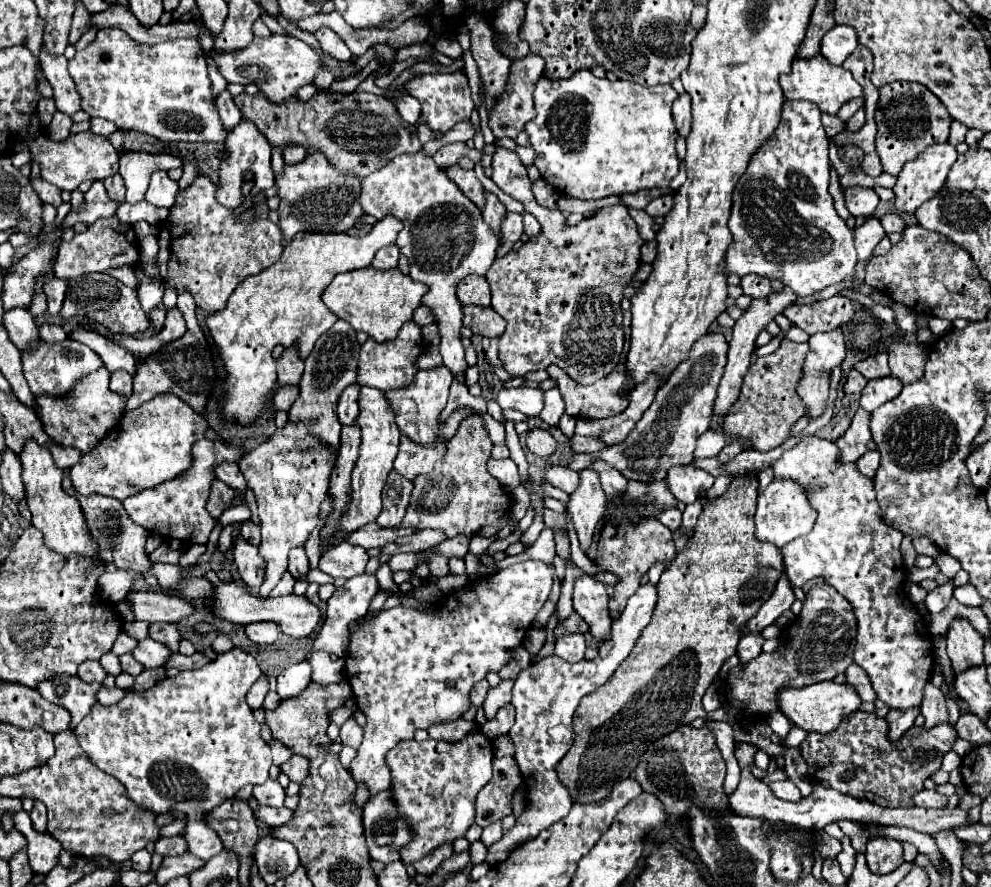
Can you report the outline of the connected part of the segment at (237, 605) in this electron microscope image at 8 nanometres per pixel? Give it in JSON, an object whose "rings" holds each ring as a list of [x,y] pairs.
{"rings":[[[212,574],[214,580],[214,602],[212,602],[212,612],[214,616],[228,620],[228,622],[238,622],[238,624],[252,624],[252,622],[276,622],[280,626],[280,630],[288,636],[294,638],[304,638],[316,632],[316,628],[320,626],[320,622],[324,622],[324,616],[320,614],[318,606],[312,604],[306,596],[296,596],[296,594],[288,594],[288,596],[280,596],[280,598],[260,598],[260,596],[252,596],[244,586],[240,584],[222,584],[216,574]]]}

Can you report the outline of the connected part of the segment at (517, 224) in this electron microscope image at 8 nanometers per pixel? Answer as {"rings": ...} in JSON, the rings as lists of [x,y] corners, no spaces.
{"rings":[[[506,212],[502,218],[502,226],[500,226],[500,248],[496,252],[498,258],[502,258],[504,254],[508,254],[514,246],[516,240],[520,240],[524,228],[522,228],[522,216],[516,212]]]}

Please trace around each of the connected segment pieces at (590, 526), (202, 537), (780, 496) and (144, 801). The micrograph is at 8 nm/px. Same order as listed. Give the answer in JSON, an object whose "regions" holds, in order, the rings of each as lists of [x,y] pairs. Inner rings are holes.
{"regions":[[[[586,468],[580,472],[580,484],[568,500],[568,514],[572,518],[576,536],[580,540],[580,548],[584,552],[590,550],[592,536],[598,520],[606,508],[606,494],[600,486],[598,472]]],[[[202,438],[198,444],[194,444],[194,464],[178,478],[166,480],[160,486],[154,486],[150,490],[138,492],[130,498],[126,498],[122,504],[130,516],[132,522],[140,524],[148,532],[158,532],[164,538],[182,540],[182,544],[206,544],[208,536],[214,528],[214,518],[206,512],[206,500],[210,492],[210,484],[216,478],[214,468],[222,460],[238,460],[242,456],[242,450],[232,444],[220,444],[216,440]]],[[[774,480],[770,486],[758,494],[758,508],[756,508],[756,540],[774,544],[776,548],[782,548],[790,544],[794,538],[808,534],[814,526],[816,512],[810,508],[806,500],[806,492],[802,492],[800,484],[794,484],[792,480]]],[[[232,648],[224,654],[218,654],[218,658],[208,662],[204,668],[178,672],[176,676],[166,678],[140,694],[128,692],[114,706],[96,704],[92,712],[74,728],[74,734],[88,758],[100,770],[124,784],[126,796],[138,808],[154,814],[170,812],[176,820],[186,818],[182,836],[188,842],[188,852],[202,860],[210,860],[224,850],[224,844],[220,836],[206,824],[206,816],[224,800],[234,798],[244,784],[266,782],[272,766],[270,746],[262,740],[260,724],[254,720],[252,708],[246,704],[246,692],[260,678],[260,674],[262,672],[252,654]],[[166,796],[172,798],[170,810],[166,810]]]]}

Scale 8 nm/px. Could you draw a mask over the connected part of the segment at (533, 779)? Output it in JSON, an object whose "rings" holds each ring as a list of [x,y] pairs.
{"rings":[[[646,582],[644,586],[640,586],[636,594],[628,600],[622,616],[614,620],[612,638],[600,648],[600,654],[594,660],[580,660],[576,664],[570,664],[552,654],[520,670],[512,688],[512,704],[516,708],[516,722],[508,734],[516,746],[514,758],[524,778],[526,808],[522,816],[516,820],[516,826],[488,848],[488,856],[486,856],[488,864],[506,860],[506,856],[516,846],[520,846],[522,842],[530,838],[536,838],[544,828],[562,820],[570,812],[572,808],[570,794],[566,786],[560,784],[554,772],[554,766],[562,760],[562,756],[568,752],[568,748],[574,742],[572,714],[578,708],[580,700],[586,694],[598,690],[612,676],[612,672],[620,666],[620,662],[630,654],[642,628],[650,622],[656,600],[658,600],[658,592],[654,584]]]}

